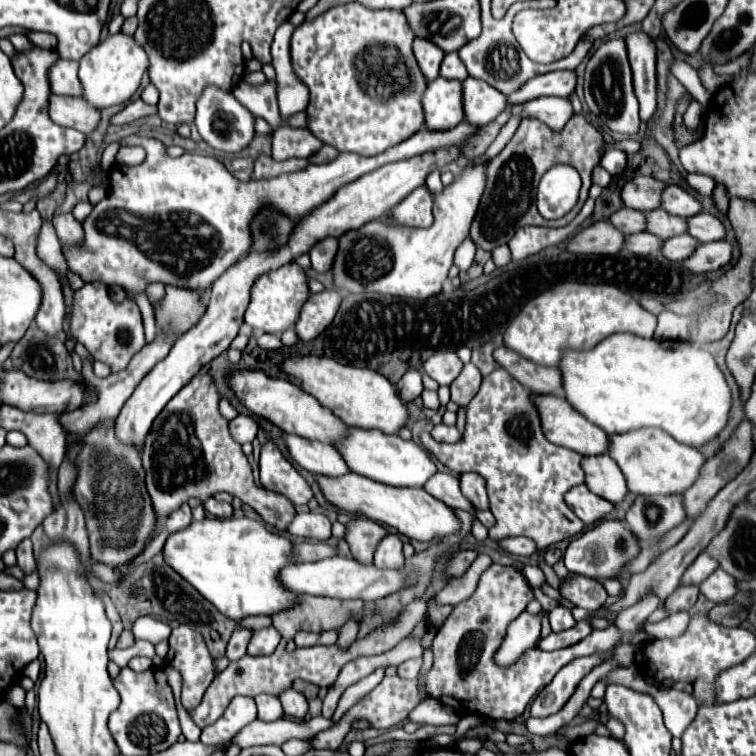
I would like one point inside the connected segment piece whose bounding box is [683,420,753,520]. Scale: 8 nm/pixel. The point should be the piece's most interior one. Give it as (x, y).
(720, 469)

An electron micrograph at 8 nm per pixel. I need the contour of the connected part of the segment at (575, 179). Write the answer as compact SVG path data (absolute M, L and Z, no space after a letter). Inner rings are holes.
M553 166L543 174L539 182L537 208L539 214L547 220L563 218L579 198L581 178L579 172L571 166Z

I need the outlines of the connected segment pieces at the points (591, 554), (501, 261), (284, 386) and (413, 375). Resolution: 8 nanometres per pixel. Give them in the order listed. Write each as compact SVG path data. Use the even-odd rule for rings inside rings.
M605 520L605 522L599 522L595 528L583 532L579 538L571 540L571 544L565 550L563 560L565 560L567 570L573 574L605 580L605 578L615 578L619 570L623 568L623 564L635 558L637 552L639 552L639 544L635 542L635 538L631 538L631 534L627 534L627 530L623 530L623 522Z
M499 246L499 248L495 248L491 254L493 254L493 262L495 262L499 268L505 266L505 264L509 264L509 260L511 260L511 252L509 252L507 246Z
M235 370L231 372L231 388L235 390L237 398L257 416L263 416L277 424L287 434L297 434L301 438L317 440L323 444L339 444L349 436L349 426L337 418L329 408L325 408L315 396L307 394L299 386L283 378L271 378L261 370Z
M411 368L405 372L405 376L399 380L397 384L397 390L399 390L399 396L405 400L405 402L411 402L415 400L421 392L423 392L423 384L421 384L421 372Z

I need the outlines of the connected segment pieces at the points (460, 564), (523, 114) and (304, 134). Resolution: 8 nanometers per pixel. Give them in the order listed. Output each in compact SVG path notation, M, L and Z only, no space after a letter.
M475 550L459 552L459 554L455 554L455 556L451 558L451 562L449 562L449 566L447 566L447 572L449 572L451 576L461 576L461 574L473 564L475 558L477 558L477 552L475 552Z
M535 98L525 104L513 106L511 116L519 116L522 119L537 118L539 122L551 126L553 130L561 130L573 116L573 110L567 98Z
M283 128L273 132L273 148L271 156L275 160L289 160L289 158L311 158L323 146L309 130L305 128Z

